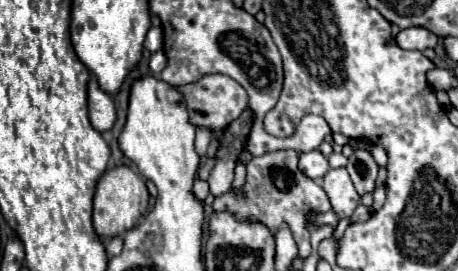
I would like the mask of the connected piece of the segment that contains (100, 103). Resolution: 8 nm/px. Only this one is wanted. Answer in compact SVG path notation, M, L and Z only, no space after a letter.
M94 77L88 81L88 113L90 113L90 123L96 131L108 131L114 125L116 111L114 111L114 101L110 95L100 91L100 85L96 83Z

